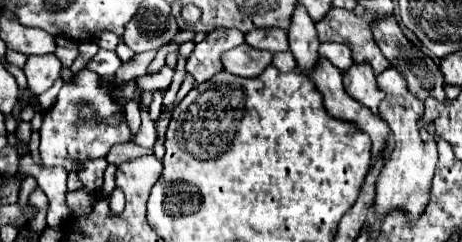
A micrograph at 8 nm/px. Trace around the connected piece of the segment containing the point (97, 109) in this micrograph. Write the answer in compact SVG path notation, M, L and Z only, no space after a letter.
M83 69L77 73L75 83L63 85L59 91L57 103L43 115L41 123L41 143L39 143L39 155L43 167L63 167L67 173L77 173L77 161L81 159L97 159L107 157L109 149L117 143L123 143L129 139L129 127L123 121L119 127L107 127L105 123L83 123L83 127L77 127L77 119L83 115L115 115L115 111L121 111L109 89L99 85L99 75L95 75L89 69Z

